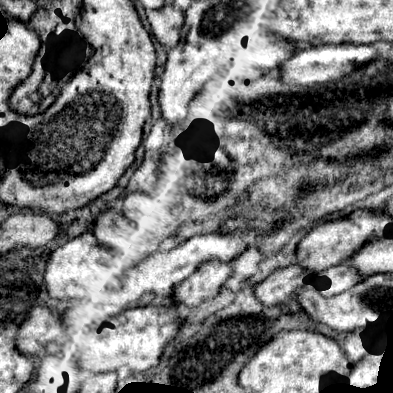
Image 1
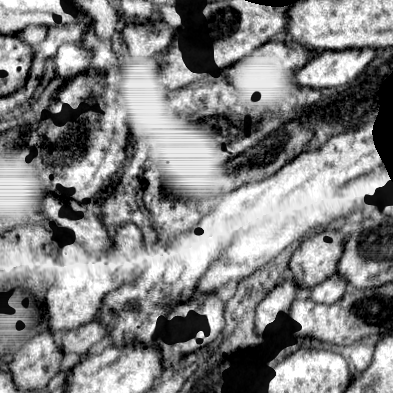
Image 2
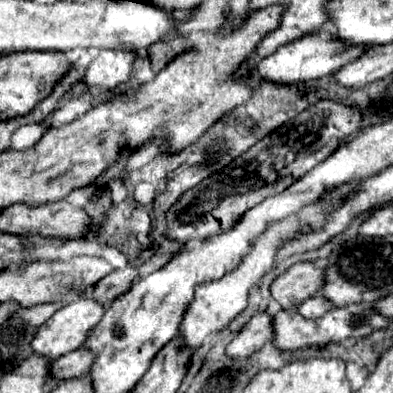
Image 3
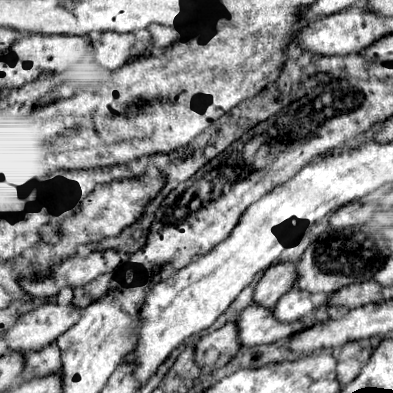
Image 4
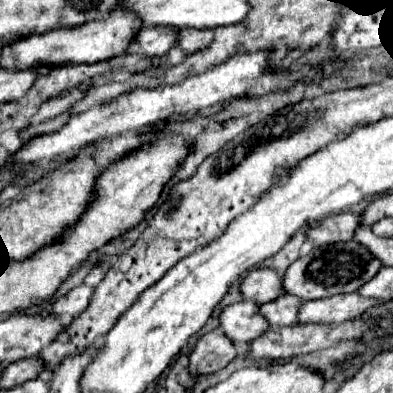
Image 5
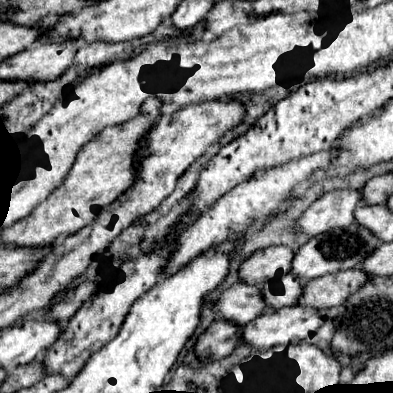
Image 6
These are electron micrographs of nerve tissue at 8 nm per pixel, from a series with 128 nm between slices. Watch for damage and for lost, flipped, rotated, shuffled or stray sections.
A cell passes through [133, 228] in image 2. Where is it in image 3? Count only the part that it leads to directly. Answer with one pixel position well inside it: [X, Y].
[119, 281]

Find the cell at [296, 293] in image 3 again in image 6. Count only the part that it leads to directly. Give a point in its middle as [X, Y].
[273, 263]

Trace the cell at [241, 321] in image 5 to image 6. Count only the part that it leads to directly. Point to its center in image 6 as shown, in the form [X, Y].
[239, 304]

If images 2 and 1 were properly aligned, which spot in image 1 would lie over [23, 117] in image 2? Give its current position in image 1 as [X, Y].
[40, 98]

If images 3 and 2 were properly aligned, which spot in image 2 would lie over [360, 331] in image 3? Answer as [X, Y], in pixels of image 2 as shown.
[352, 325]

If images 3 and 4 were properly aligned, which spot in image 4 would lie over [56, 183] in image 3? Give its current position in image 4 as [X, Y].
[44, 166]

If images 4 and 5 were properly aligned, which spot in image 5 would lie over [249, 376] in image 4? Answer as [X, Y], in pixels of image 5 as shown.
[257, 370]

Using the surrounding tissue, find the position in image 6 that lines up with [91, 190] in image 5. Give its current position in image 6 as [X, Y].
[108, 176]

